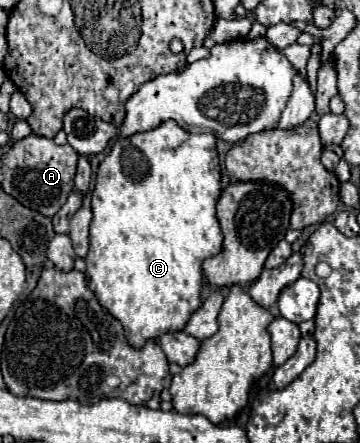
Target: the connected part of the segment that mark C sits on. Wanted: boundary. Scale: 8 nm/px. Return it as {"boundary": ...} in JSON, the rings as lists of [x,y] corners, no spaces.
{"boundary":[[[174,121],[130,137],[118,137],[112,151],[100,163],[92,191],[94,217],[90,225],[90,251],[86,255],[86,279],[100,305],[122,323],[132,347],[140,349],[150,339],[182,331],[188,317],[202,305],[202,261],[222,249],[222,229],[216,219],[220,191],[216,137],[212,133],[192,135]]]}

